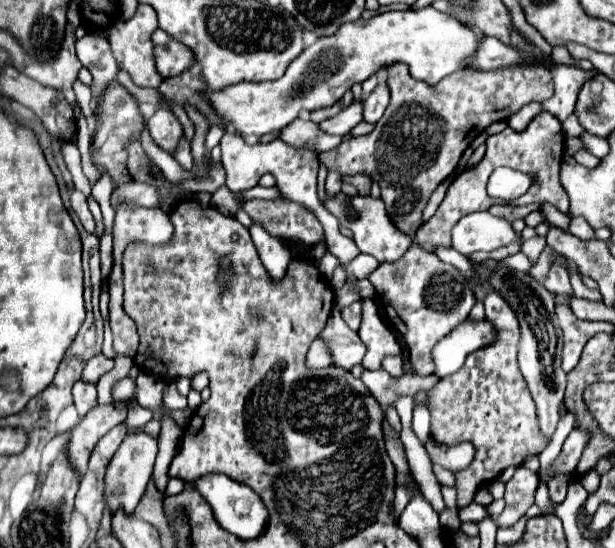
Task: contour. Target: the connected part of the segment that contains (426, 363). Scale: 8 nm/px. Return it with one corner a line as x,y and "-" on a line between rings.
413,244
401,260
381,264
369,280
375,284
389,322
405,338
415,372
421,376
433,374
431,348
457,324
461,324
475,304
475,296
471,294
471,286
465,276
461,276
461,272
451,264
441,262
435,254

